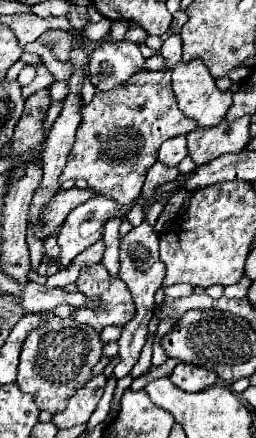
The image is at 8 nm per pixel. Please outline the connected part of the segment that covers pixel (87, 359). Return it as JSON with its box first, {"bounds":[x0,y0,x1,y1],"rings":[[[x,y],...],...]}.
{"bounds":[17,317,103,413],"rings":[[[49,317],[31,335],[27,335],[17,367],[17,385],[23,393],[35,397],[39,409],[61,413],[67,407],[69,397],[91,379],[91,371],[97,365],[103,351],[99,333],[73,319]]]}

